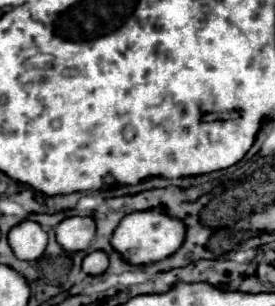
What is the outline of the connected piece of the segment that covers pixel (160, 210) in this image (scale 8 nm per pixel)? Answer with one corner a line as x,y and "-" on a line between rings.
156,205
146,211
134,211
124,215
112,235
112,247
120,251
122,257
132,265
148,265
176,253
184,243
184,237
186,237
186,223
168,215
166,207

